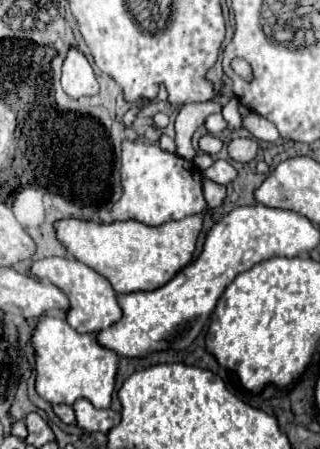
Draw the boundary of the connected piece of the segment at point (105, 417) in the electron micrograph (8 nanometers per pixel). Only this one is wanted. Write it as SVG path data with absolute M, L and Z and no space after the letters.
M79 399L75 405L75 415L77 415L77 425L85 431L101 431L107 433L113 429L121 419L119 413L113 409L97 409L93 407L87 399Z

